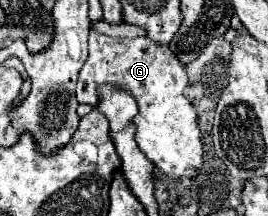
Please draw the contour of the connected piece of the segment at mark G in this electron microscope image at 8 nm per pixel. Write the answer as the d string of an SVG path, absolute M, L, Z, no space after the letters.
M97 32L89 34L89 56L81 68L79 80L77 80L77 102L79 104L89 104L97 106L99 94L97 86L101 82L113 82L123 86L127 92L131 92L139 104L139 112L133 118L135 120L135 140L139 148L147 154L147 158L155 164L157 172L171 180L181 180L181 178L195 178L199 170L205 164L205 150L201 142L201 130L199 130L199 120L197 120L197 108L183 96L185 86L189 84L187 72L181 66L181 62L175 58L175 54L161 44L155 44L147 38L111 38L103 36Z

